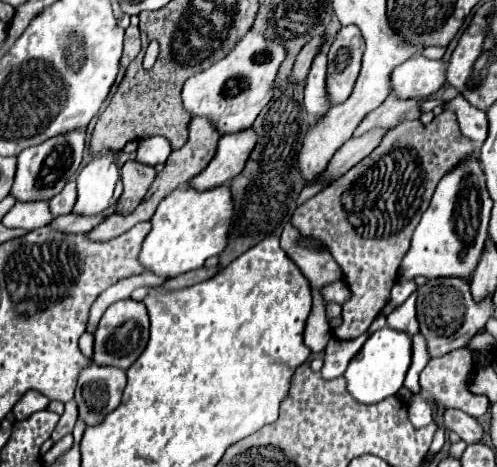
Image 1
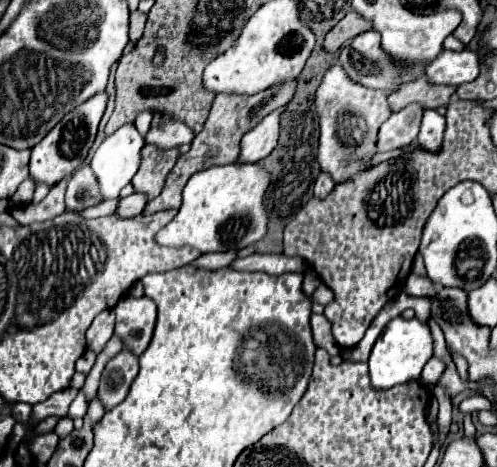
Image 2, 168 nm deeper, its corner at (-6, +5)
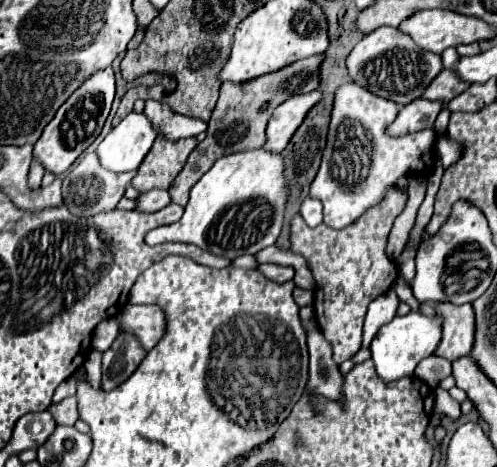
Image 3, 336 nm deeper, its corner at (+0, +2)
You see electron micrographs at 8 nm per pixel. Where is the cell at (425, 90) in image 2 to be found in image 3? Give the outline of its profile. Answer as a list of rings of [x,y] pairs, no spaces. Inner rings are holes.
[[[442,69],[432,79],[432,83],[424,89],[422,97],[432,99],[432,101],[442,101],[444,105],[448,105],[448,101],[454,99],[456,95],[460,95],[464,89],[468,89],[468,85],[470,83],[460,81],[460,77],[456,77],[456,73],[452,73],[452,69]]]

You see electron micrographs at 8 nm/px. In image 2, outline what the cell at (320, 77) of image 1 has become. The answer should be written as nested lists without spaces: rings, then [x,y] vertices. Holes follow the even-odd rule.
[[[332,66],[326,72],[314,98],[320,118],[318,164],[322,172],[332,176],[334,184],[342,184],[372,166],[370,160],[376,154],[378,130],[382,122],[392,114],[386,98],[388,98],[386,90],[372,90],[350,80],[342,66]]]

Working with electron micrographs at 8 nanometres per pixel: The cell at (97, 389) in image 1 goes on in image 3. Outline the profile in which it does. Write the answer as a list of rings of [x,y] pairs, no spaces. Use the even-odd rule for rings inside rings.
[[[120,333],[112,347],[120,349],[108,349],[102,353],[102,389],[112,391],[118,385],[122,385],[140,365],[146,351],[140,349],[140,343],[126,333]]]

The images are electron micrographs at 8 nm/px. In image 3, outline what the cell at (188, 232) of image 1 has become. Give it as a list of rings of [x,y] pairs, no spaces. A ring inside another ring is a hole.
[[[264,149],[240,151],[220,157],[190,189],[184,215],[172,225],[152,229],[146,235],[146,243],[192,243],[226,259],[234,259],[246,253],[254,255],[256,251],[274,245],[282,227],[284,203],[288,197],[282,171],[282,157],[266,153]]]

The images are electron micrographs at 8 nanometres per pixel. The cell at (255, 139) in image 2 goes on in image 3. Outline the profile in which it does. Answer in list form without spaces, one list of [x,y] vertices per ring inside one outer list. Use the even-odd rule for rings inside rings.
[[[310,91],[306,95],[294,95],[282,105],[278,105],[266,127],[264,151],[280,153],[288,145],[300,121],[304,121],[304,113],[308,113],[308,109],[316,105],[316,101],[320,101],[320,91]]]

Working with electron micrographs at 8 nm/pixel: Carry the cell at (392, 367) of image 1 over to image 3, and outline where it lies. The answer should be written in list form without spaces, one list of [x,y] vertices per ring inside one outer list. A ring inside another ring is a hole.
[[[408,313],[404,317],[396,315],[390,323],[386,323],[384,327],[380,327],[380,331],[376,333],[376,337],[372,339],[370,351],[372,351],[372,361],[376,367],[376,373],[382,381],[396,381],[402,377],[410,377],[416,369],[416,365],[432,355],[440,343],[442,337],[442,329],[440,329],[442,319],[440,317],[426,317],[422,313]]]

